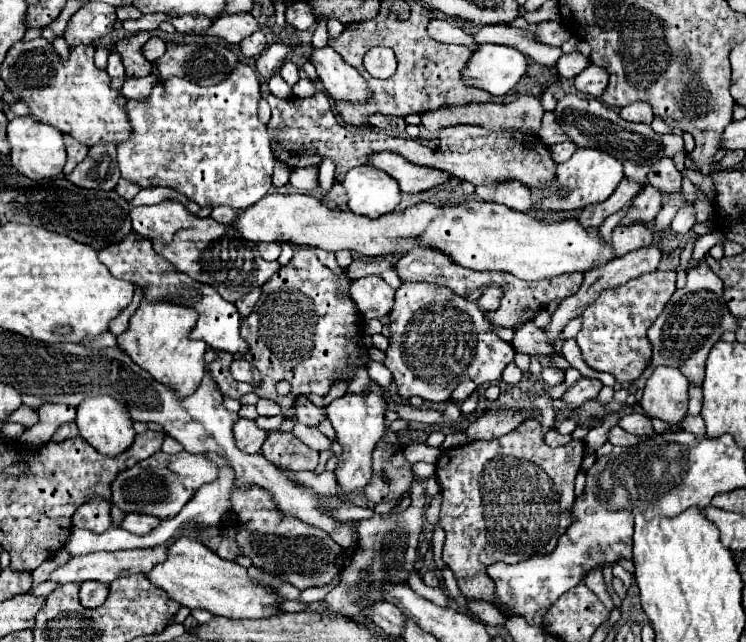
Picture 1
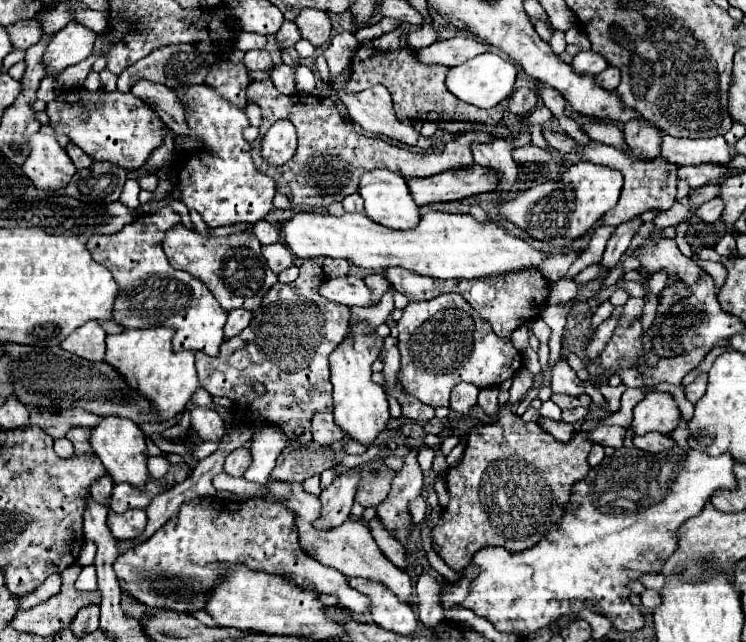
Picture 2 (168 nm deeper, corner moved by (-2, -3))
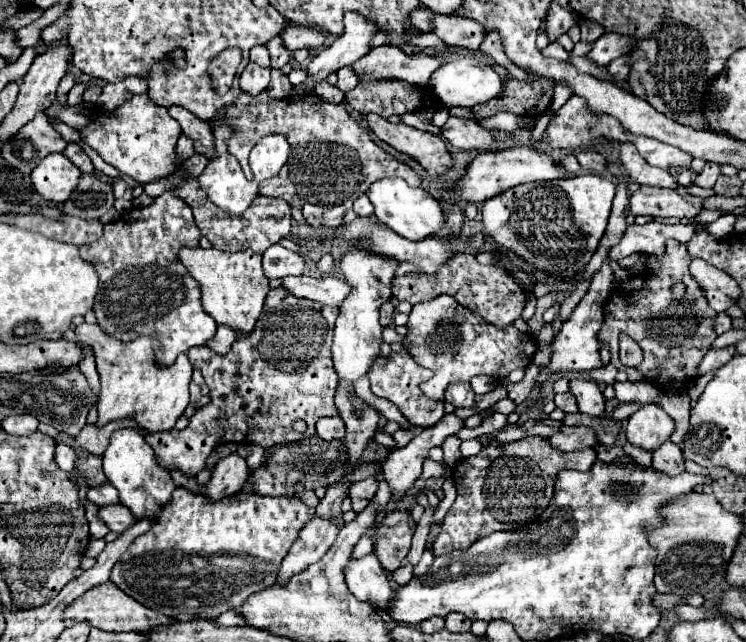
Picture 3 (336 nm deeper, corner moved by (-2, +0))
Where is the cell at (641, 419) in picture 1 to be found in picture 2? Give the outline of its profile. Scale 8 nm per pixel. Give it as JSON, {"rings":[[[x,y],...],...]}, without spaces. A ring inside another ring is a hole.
{"rings":[[[650,432],[646,436],[634,436],[634,446],[644,450],[644,452],[650,452],[650,454],[660,454],[660,452],[674,448],[674,440],[670,436]]]}

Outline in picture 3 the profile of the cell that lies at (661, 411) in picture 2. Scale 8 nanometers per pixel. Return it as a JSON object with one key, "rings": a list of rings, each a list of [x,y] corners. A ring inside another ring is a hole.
{"rings":[[[658,403],[642,405],[630,415],[626,425],[628,441],[648,451],[660,447],[672,435],[672,431],[674,419]]]}

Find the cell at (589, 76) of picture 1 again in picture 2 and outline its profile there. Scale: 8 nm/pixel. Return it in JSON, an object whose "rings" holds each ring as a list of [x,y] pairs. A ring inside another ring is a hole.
{"rings":[[[608,66],[604,72],[600,72],[596,76],[596,82],[602,84],[604,88],[608,88],[608,90],[616,90],[618,84],[620,84],[620,70],[614,68],[614,66]]]}

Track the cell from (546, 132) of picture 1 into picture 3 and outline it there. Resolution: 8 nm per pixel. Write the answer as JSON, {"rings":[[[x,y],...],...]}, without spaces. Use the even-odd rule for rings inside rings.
{"rings":[[[638,185],[630,195],[626,213],[654,219],[690,219],[702,211],[702,199],[682,199],[674,189]]]}

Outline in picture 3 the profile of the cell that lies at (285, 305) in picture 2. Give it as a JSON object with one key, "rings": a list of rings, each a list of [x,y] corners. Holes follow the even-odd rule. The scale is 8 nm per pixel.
{"rings":[[[278,287],[278,289],[270,289],[264,301],[260,319],[256,321],[252,333],[248,333],[246,337],[238,337],[226,355],[218,355],[210,347],[192,347],[188,351],[188,359],[192,367],[204,375],[204,381],[210,387],[212,401],[206,407],[200,407],[190,417],[190,423],[186,429],[182,431],[170,429],[166,433],[144,435],[148,445],[156,453],[156,461],[164,469],[176,467],[188,475],[198,475],[208,455],[220,443],[236,441],[236,443],[258,443],[264,447],[272,447],[278,443],[292,443],[292,441],[312,437],[316,433],[314,425],[320,417],[338,415],[338,409],[334,405],[338,379],[336,379],[336,373],[332,367],[332,355],[330,355],[336,317],[338,317],[338,307],[318,305],[318,301],[306,301],[302,297],[294,297],[292,293],[286,293],[286,289]],[[296,419],[306,421],[308,425],[306,433],[298,435],[292,431],[292,423]]]}

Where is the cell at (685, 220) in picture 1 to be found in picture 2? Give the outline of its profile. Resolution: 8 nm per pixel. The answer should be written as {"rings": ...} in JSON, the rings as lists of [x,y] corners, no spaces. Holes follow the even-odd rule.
{"rings":[[[714,198],[714,200],[706,202],[706,204],[702,204],[702,206],[696,210],[696,216],[698,216],[700,220],[704,220],[704,222],[716,222],[716,220],[720,218],[722,210],[724,210],[724,200],[722,200],[722,198]]]}

